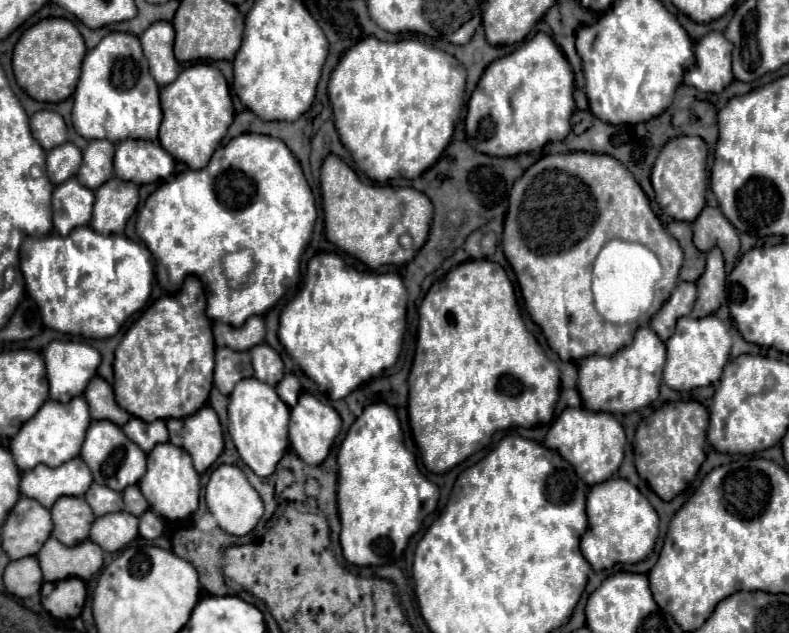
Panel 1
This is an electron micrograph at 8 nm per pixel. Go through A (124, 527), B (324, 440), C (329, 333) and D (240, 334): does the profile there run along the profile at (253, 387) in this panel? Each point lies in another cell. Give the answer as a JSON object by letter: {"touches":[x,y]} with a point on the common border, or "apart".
{"A":"apart","B":{"touches":[288,428]},"C":"apart","D":"apart"}

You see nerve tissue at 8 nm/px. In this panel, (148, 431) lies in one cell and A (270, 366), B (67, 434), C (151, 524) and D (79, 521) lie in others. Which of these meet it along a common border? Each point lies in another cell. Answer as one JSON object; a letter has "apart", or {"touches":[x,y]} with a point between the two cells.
{"A":"apart","B":"apart","C":"apart","D":"apart"}

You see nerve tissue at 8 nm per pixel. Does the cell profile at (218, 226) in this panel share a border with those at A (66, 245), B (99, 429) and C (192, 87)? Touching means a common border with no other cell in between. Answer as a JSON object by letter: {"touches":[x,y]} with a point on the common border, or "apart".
{"A":{"touches":[143,244]},"B":"apart","C":{"touches":[209,160]}}

